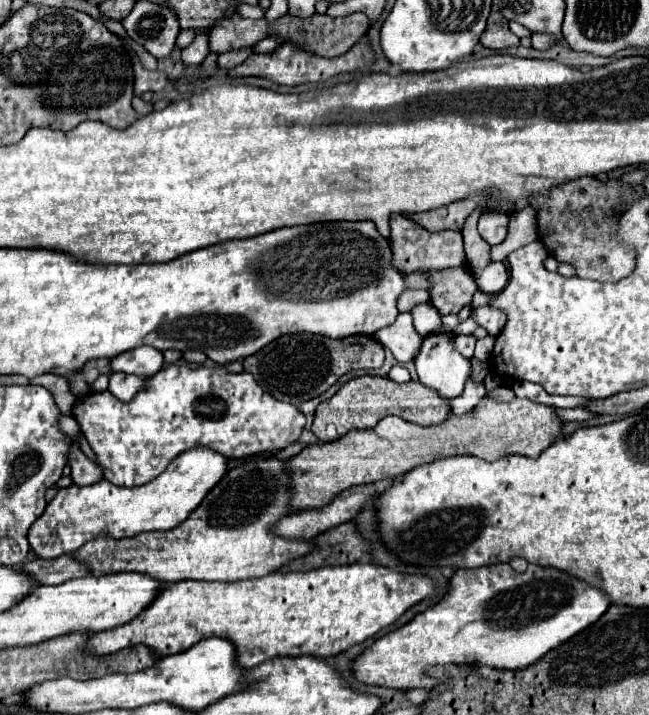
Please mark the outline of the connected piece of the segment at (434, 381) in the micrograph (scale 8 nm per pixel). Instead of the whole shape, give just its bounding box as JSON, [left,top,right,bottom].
[415,334,473,390]

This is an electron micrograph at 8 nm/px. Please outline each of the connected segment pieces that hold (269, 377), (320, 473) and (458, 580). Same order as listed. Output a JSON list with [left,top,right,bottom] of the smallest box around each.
[[243,334,385,404],[289,396,563,510],[353,564,609,688]]

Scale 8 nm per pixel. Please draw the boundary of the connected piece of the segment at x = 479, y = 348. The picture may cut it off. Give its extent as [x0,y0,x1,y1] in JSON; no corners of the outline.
[475,336,495,362]

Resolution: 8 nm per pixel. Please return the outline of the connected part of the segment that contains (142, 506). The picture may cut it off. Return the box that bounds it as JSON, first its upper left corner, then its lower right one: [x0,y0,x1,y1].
[29,446,227,558]

